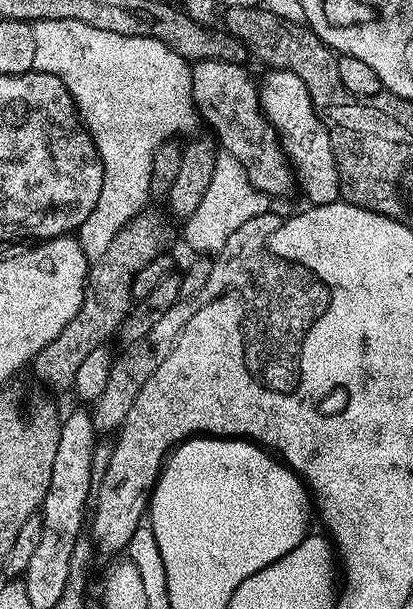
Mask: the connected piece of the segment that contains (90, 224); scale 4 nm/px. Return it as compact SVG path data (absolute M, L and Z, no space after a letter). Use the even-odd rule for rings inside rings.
M37 20L31 24L31 28L36 47L32 64L34 71L53 74L57 78L61 78L61 82L65 82L71 97L75 100L75 108L79 112L79 119L82 120L83 127L86 128L88 134L93 138L103 163L103 181L101 182L101 194L97 198L97 206L93 206L89 218L85 218L83 225L77 229L79 244L82 245L88 261L93 262L97 258L101 258L101 254L105 254L105 250L109 250L109 242L137 213L143 211L148 203L147 196L149 197L151 192L151 163L153 162L153 154L157 150L157 146L161 146L166 140L172 138L180 138L179 136L183 135L183 137L186 137L188 134L191 134L186 134L186 132L191 132L195 127L200 126L200 115L196 111L193 94L191 93L192 65L188 61L183 60L181 54L174 52L165 42L149 36L122 36L121 34L115 34L109 30L103 30L97 26L91 26L77 20Z

